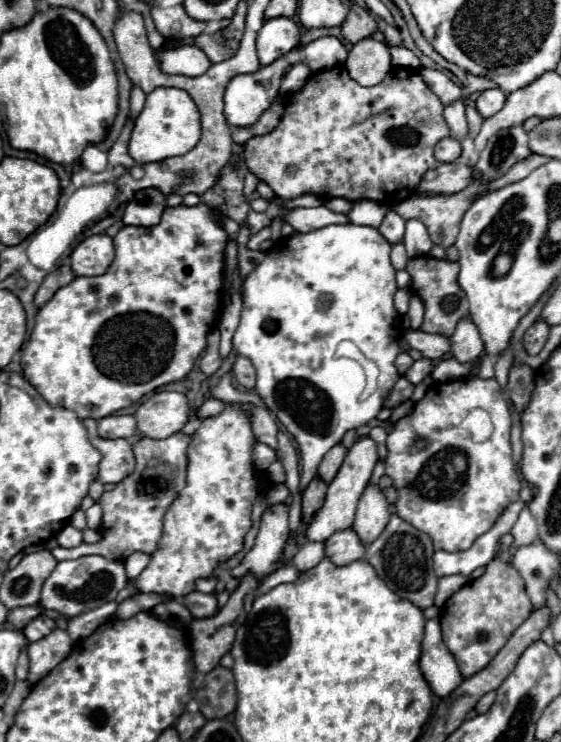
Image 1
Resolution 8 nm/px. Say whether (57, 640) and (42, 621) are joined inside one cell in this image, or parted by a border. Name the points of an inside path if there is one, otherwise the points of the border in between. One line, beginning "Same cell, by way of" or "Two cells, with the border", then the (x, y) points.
Two cells, with the border (27, 642), (39, 641), (40, 639), (42, 639), (42, 637), (47, 637), (48, 633), (51, 633), (57, 626)

